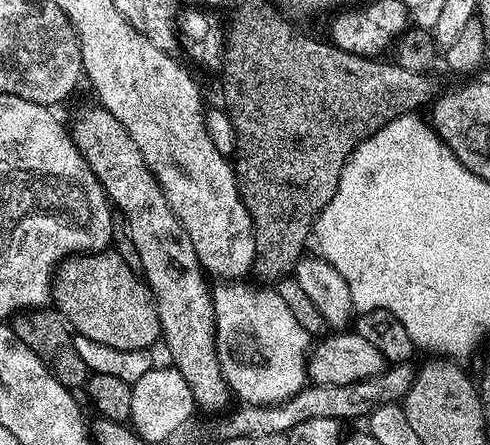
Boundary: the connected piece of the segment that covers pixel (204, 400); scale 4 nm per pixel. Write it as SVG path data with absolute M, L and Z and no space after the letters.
M103 106L95 107L82 109L73 118L72 124L70 120L70 133L74 146L82 154L87 171L93 172L103 186L113 209L124 216L126 226L130 226L130 238L134 238L134 250L138 250L138 258L142 258L139 271L147 281L156 302L158 318L161 319L162 344L168 347L168 352L172 355L171 363L186 378L197 405L201 409L205 408L206 411L212 412L211 414L219 413L229 403L227 400L230 400L230 389L228 383L224 381L216 353L216 323L209 279L204 269L200 267L200 259L194 250L194 242L190 242L190 234L186 234L170 202L166 202L166 194L154 178L150 166L146 166L146 158L142 158L142 150L138 150L138 142L130 138L126 126L122 126L122 122L114 118L114 114L107 112Z

